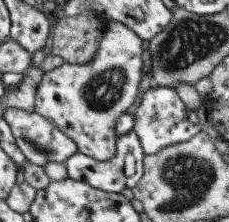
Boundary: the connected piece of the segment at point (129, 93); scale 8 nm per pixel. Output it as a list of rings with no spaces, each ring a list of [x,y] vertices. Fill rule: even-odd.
[[[110,21],[92,60],[82,64],[65,62],[60,67],[44,72],[35,96],[35,111],[49,118],[58,130],[65,132],[77,144],[78,152],[100,162],[110,160],[117,151],[115,126],[118,119],[138,98],[140,82],[142,83],[142,44],[144,39],[125,24]]]

